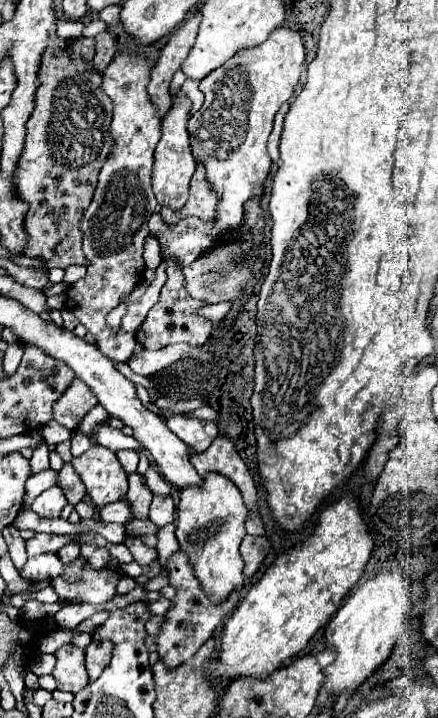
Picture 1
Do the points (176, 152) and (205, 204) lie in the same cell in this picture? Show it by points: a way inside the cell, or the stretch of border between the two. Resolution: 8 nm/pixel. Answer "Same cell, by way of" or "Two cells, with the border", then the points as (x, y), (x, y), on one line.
Two cells, with the border (163, 207), (176, 212), (181, 211), (181, 208), (186, 206), (189, 199), (192, 177), (196, 170), (196, 163)

